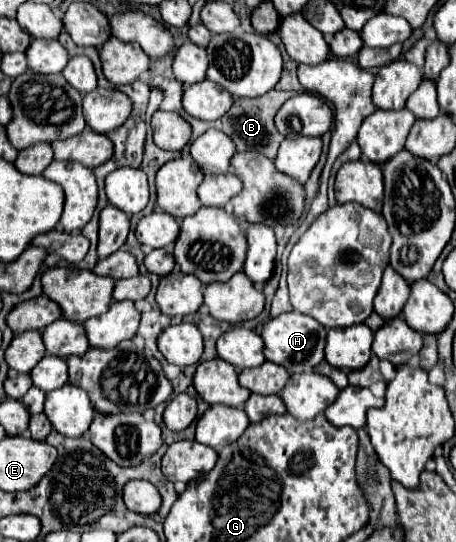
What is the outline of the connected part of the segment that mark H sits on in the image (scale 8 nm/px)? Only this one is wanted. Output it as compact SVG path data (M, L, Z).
M289 311L289 313L279 315L279 317L271 319L269 323L265 323L265 327L263 327L265 357L267 357L267 361L273 361L277 365L291 369L293 373L307 373L307 371L313 371L313 367L325 359L325 353L323 353L325 337L327 337L327 329L319 327L319 323L315 323L315 319L311 319L303 313L297 313L297 311Z

